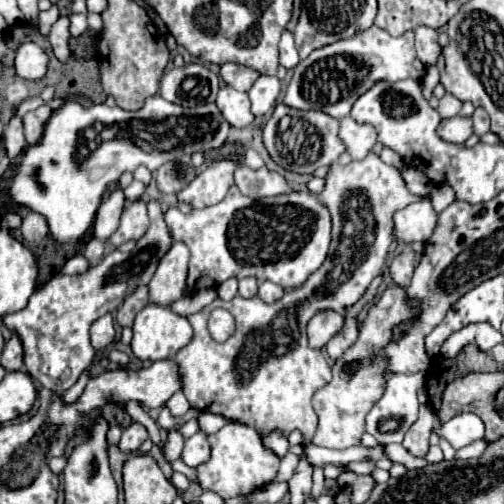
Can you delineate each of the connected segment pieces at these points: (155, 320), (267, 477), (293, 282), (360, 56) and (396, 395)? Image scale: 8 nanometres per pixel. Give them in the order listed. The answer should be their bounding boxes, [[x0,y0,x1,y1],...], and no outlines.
[[131,304,193,362],[197,422,279,498],[165,186,331,292],[283,26,425,120],[367,372,425,444]]

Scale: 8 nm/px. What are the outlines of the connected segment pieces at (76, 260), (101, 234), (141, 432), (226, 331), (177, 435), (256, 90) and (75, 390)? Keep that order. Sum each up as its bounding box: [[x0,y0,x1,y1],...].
[[61,254,89,274],[93,190,125,242],[119,422,147,452],[209,308,235,342],[165,428,185,462],[249,76,279,116],[61,372,89,404]]

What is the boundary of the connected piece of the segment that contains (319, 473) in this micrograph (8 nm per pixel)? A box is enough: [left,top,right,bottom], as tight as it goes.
[311,468,325,500]

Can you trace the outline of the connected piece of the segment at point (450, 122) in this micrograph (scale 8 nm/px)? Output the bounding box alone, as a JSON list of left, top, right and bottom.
[437,116,473,144]

